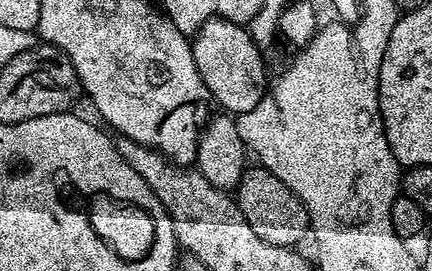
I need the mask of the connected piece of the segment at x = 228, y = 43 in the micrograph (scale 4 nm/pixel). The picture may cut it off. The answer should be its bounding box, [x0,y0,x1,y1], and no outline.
[193,18,269,116]

